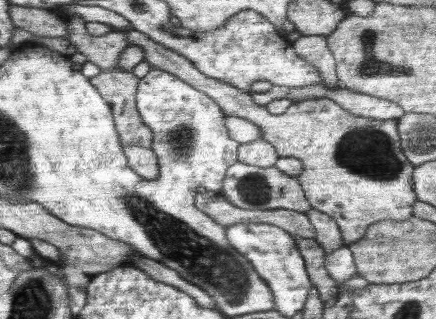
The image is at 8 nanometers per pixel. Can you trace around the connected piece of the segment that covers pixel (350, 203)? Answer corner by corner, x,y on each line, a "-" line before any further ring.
131,30
125,33
125,38
128,46
135,46
143,52
142,61
148,62
154,68
169,71
181,81
194,87
194,90
202,91
221,107
225,115
242,117
260,127
262,139
273,145
278,158
293,157
300,160
304,170
297,179
304,190
305,198
312,208
326,213
337,223
346,246
364,237
368,226
373,223
382,220
410,219
413,216
412,207
419,200
416,198
414,184
412,184
412,171
415,166
403,155
396,119
382,121
358,117
328,98
308,98
292,102
282,115
272,115
265,106
254,103
250,94
244,94
236,87
207,77
186,57
155,43
146,35

